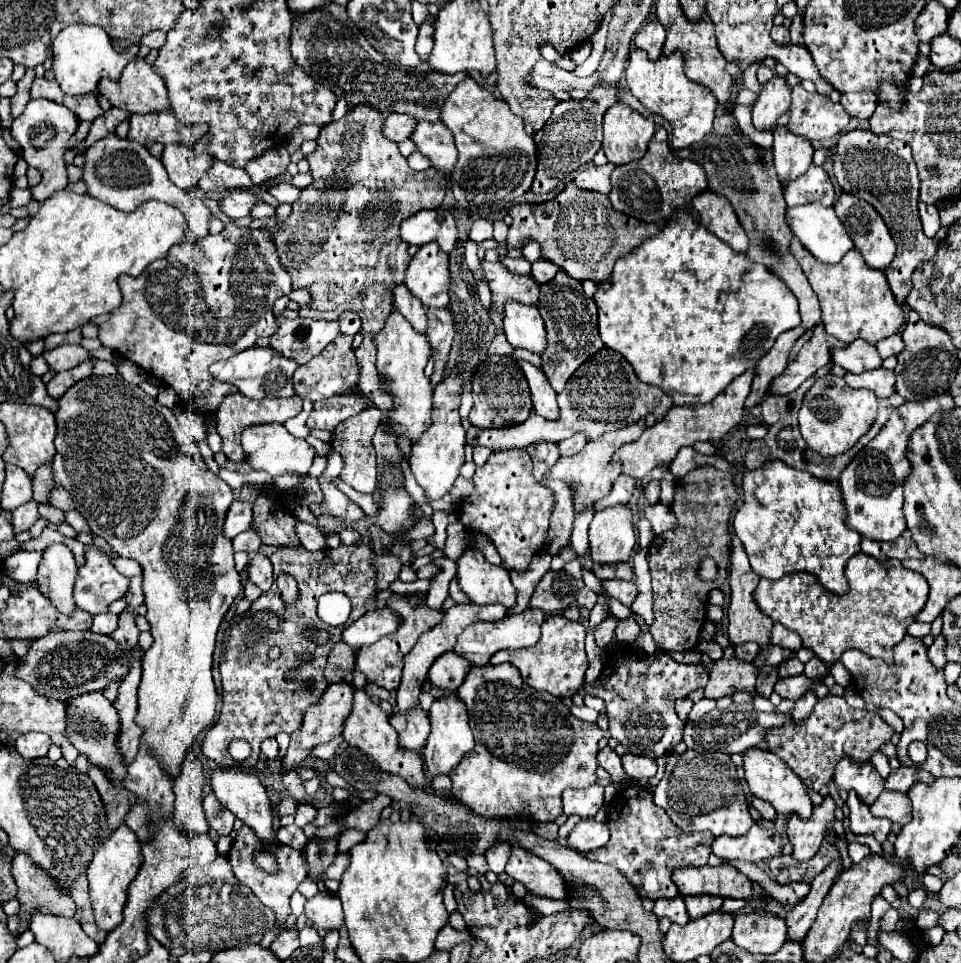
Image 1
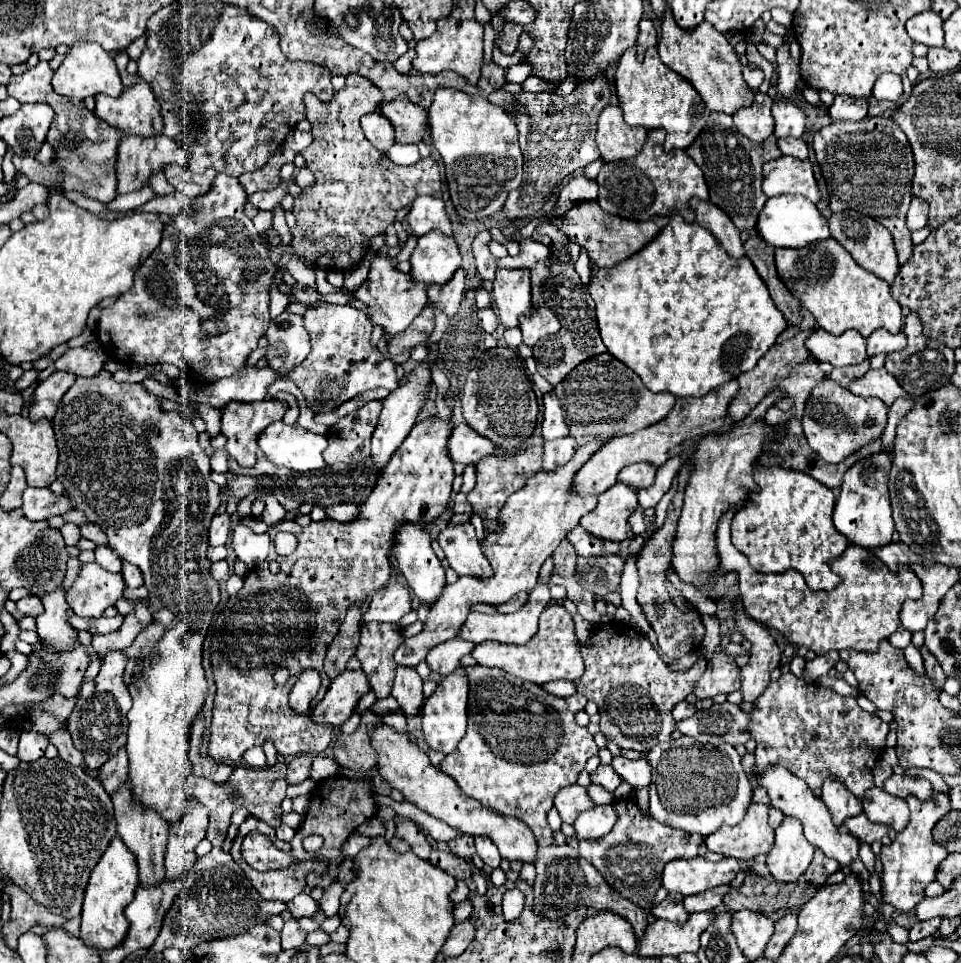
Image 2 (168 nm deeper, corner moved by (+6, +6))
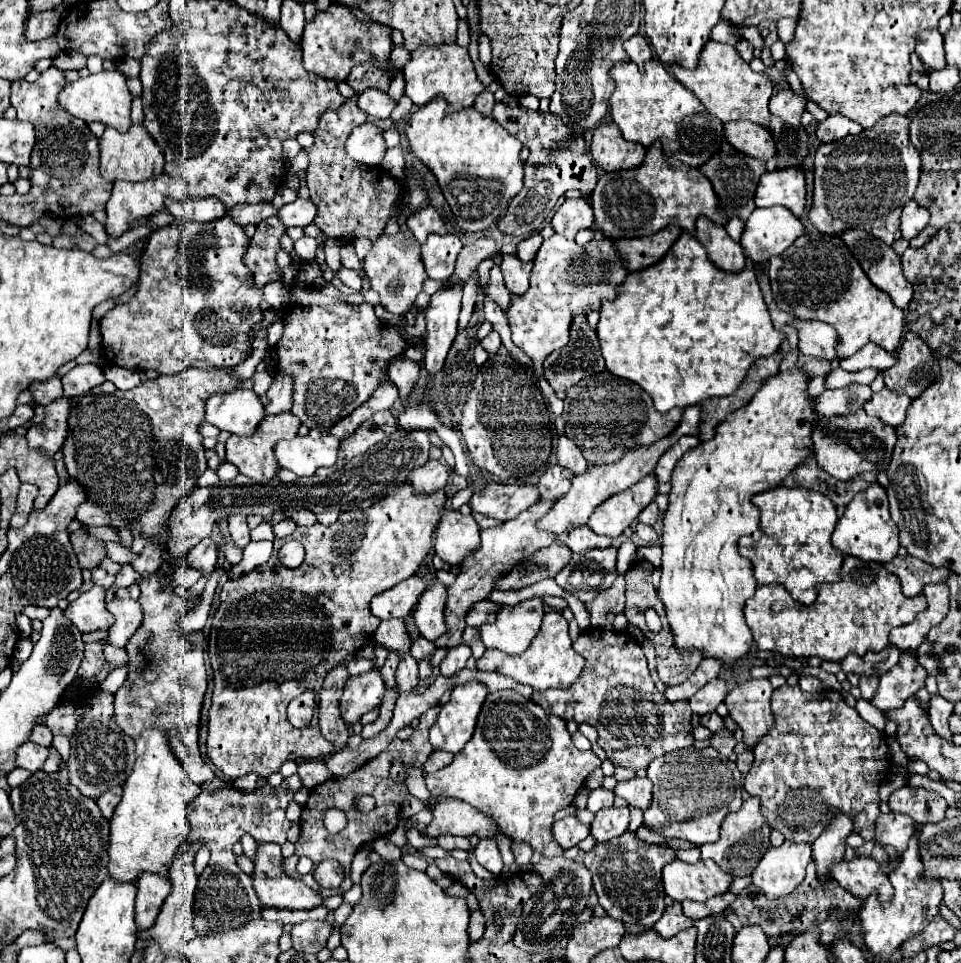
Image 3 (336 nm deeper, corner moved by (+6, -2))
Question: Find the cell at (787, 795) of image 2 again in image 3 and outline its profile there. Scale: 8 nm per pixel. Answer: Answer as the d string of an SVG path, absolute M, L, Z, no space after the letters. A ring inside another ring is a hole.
M855 855L853 859L845 859L841 863L833 863L831 867L833 879L839 881L849 893L857 895L859 899L867 899L873 891L879 891L881 901L889 901L893 897L893 887L881 867L869 859Z

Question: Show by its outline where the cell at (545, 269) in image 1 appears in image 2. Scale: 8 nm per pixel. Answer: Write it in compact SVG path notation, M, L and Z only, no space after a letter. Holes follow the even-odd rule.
M521 237L517 243L519 243L519 255L499 259L497 267L509 267L509 269L527 267L527 269L531 269L535 263L547 259L549 253L551 253L551 249L547 245L535 241L533 237Z

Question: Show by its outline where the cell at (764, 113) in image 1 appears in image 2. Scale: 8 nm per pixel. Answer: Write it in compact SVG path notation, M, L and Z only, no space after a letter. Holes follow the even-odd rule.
M761 95L751 107L739 109L733 115L735 127L741 135L745 135L751 141L763 143L769 135L773 135L773 115L771 115L773 101L765 95Z

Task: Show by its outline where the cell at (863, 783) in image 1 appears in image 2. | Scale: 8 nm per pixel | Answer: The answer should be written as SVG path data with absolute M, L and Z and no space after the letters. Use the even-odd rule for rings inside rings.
M825 779L823 783L823 795L821 799L825 801L825 805L829 807L831 815L833 815L833 823L839 827L843 825L845 819L861 815L863 807L861 803L855 799L855 795L851 795L847 791L847 787L835 779Z

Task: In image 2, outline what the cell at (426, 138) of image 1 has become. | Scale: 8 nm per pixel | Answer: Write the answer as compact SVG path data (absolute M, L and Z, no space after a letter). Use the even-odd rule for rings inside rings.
M399 95L397 99L391 99L387 103L379 105L379 111L391 121L395 127L395 143L419 143L427 133L427 111L413 101L407 99L407 95Z

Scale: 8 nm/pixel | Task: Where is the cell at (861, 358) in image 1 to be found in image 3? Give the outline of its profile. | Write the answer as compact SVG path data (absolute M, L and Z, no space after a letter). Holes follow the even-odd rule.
M797 319L793 325L799 329L799 349L803 355L829 361L839 359L837 357L839 337L833 327L829 327L827 323L801 321L801 319Z

